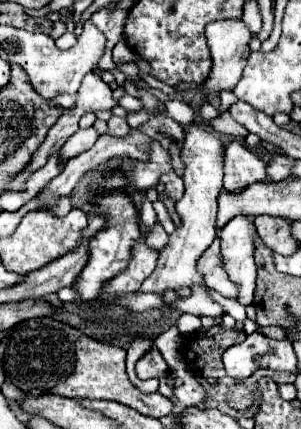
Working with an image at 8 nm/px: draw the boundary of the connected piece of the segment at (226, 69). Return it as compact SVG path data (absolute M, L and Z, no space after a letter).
M228 19L228 21L210 23L206 27L206 39L208 39L208 47L210 47L214 65L212 65L210 77L204 83L204 89L206 89L206 93L220 93L222 89L230 91L232 85L236 85L236 81L240 81L240 77L242 77L242 69L250 55L248 43L252 39L252 33L242 19Z

